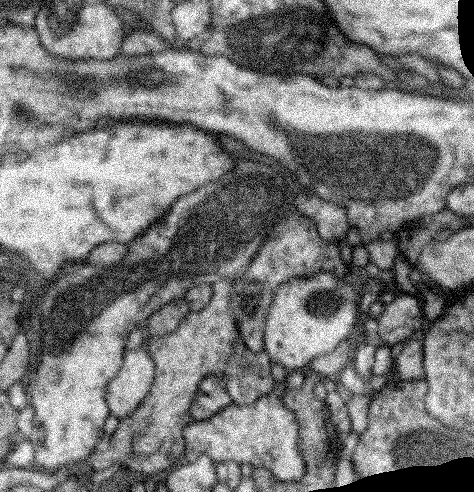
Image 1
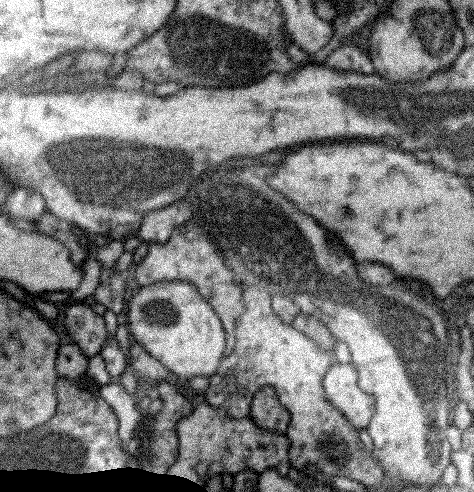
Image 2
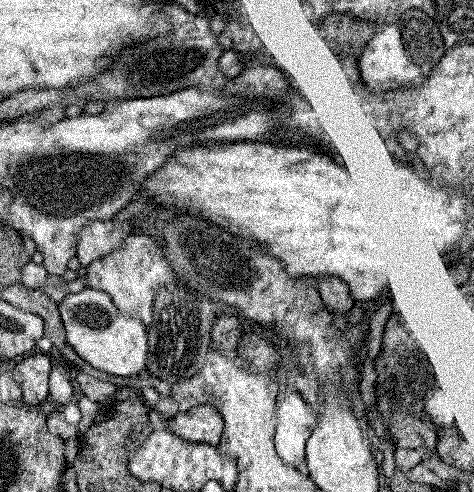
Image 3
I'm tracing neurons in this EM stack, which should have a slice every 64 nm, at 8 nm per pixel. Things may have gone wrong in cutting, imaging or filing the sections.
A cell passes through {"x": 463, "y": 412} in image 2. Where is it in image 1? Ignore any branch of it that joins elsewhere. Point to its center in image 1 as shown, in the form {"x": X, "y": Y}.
{"x": 18, "y": 398}

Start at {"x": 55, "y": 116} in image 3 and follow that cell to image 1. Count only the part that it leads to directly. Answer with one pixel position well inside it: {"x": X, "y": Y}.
{"x": 371, "y": 83}

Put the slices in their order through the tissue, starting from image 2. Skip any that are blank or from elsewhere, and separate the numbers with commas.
2, 1, 3

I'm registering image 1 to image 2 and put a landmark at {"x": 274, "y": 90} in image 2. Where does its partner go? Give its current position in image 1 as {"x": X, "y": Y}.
{"x": 223, "y": 75}

